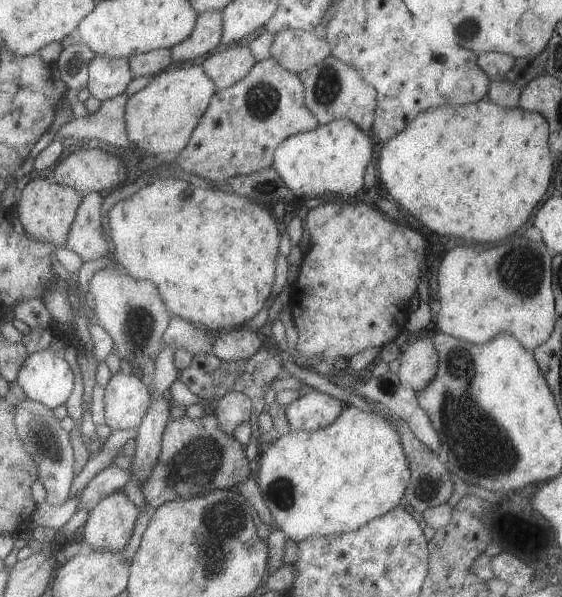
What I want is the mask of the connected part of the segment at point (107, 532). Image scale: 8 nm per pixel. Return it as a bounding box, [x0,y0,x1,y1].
[85,491,141,552]

